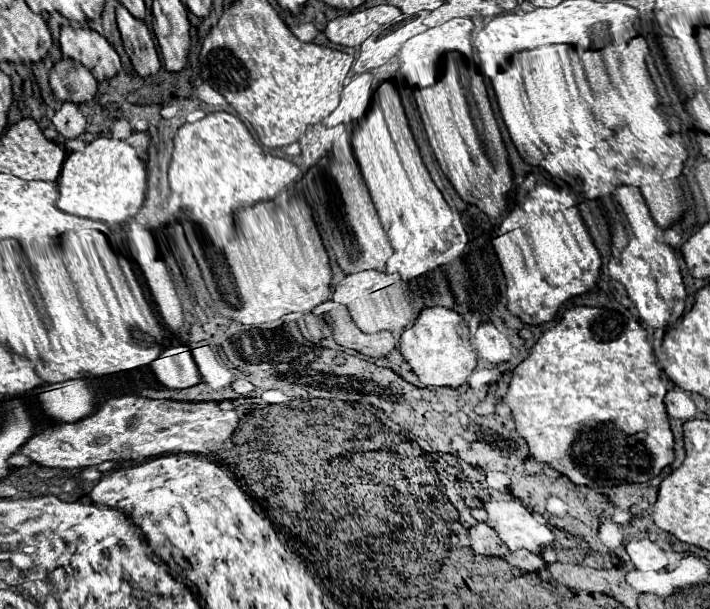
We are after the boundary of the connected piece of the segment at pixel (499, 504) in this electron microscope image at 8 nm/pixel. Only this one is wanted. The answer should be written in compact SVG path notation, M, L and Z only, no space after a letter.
M488 501L486 511L486 523L512 551L524 547L532 553L542 553L554 547L554 533L550 527L520 501Z

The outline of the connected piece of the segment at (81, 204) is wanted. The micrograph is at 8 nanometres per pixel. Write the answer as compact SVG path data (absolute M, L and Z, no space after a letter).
M98 137L80 153L70 153L58 177L60 199L56 207L64 213L118 225L134 217L144 205L146 195L146 165L126 141Z

